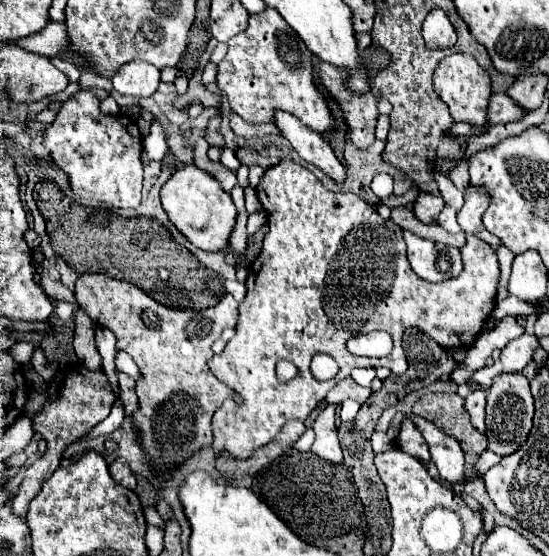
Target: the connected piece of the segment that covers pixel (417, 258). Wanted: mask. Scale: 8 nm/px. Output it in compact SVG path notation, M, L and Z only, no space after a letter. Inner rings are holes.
M404 232L404 240L408 246L408 262L412 270L428 282L444 282L454 276L454 270L462 270L460 250L456 248L440 248L440 244L418 238L412 232ZM442 258L450 258L450 268L440 268Z

